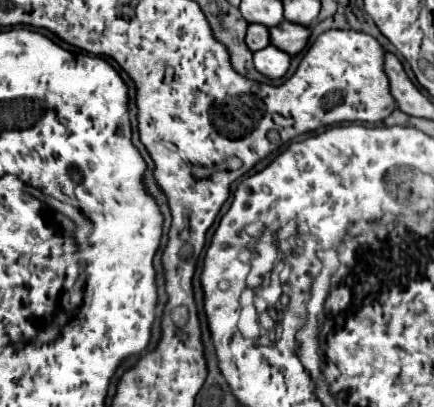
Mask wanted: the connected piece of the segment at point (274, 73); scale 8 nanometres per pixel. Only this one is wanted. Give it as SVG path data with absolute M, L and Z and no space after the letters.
M273 44L255 52L253 60L255 60L255 68L269 78L281 78L291 64L291 56Z

